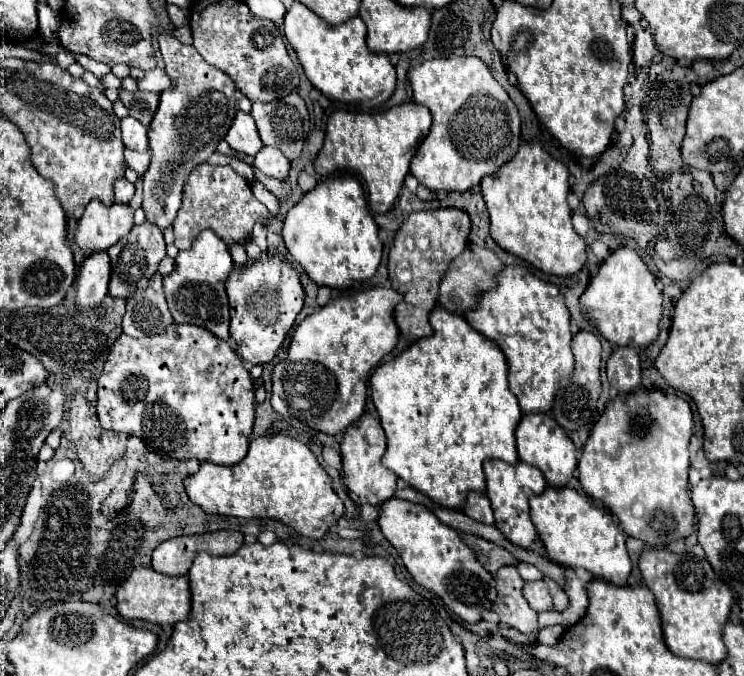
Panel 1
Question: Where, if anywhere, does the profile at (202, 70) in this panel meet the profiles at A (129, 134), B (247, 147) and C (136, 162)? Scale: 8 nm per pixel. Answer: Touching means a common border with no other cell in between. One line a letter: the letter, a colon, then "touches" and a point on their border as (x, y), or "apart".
A: touches (148, 139)
B: touches (230, 124)
C: touches (148, 164)

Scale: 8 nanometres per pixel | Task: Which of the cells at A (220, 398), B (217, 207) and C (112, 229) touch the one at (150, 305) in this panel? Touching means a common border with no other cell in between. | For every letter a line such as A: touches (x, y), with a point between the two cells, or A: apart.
A: touches (147, 335)
B: apart
C: apart

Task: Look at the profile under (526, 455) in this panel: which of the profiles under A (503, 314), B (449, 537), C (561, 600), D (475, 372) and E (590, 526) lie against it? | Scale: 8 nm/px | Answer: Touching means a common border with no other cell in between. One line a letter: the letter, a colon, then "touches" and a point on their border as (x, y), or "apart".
A: touches (537, 413)
B: apart
C: apart
D: touches (515, 438)
E: touches (557, 487)

